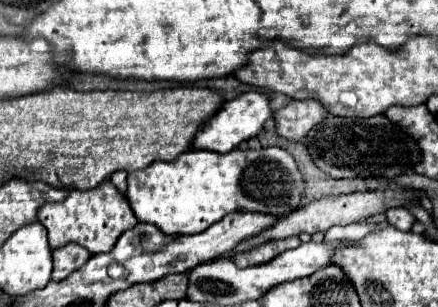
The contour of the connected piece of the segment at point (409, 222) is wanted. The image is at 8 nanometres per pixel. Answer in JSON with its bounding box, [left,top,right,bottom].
[387,207,415,231]

